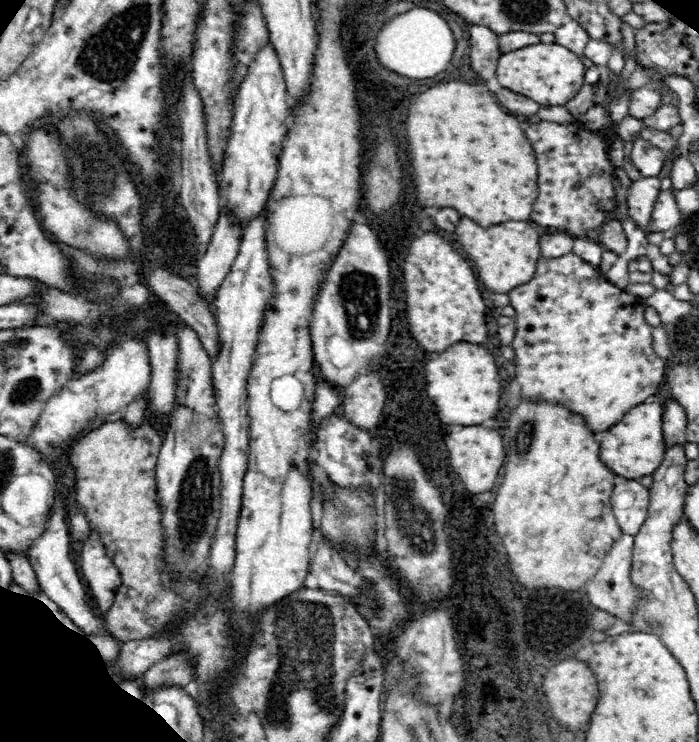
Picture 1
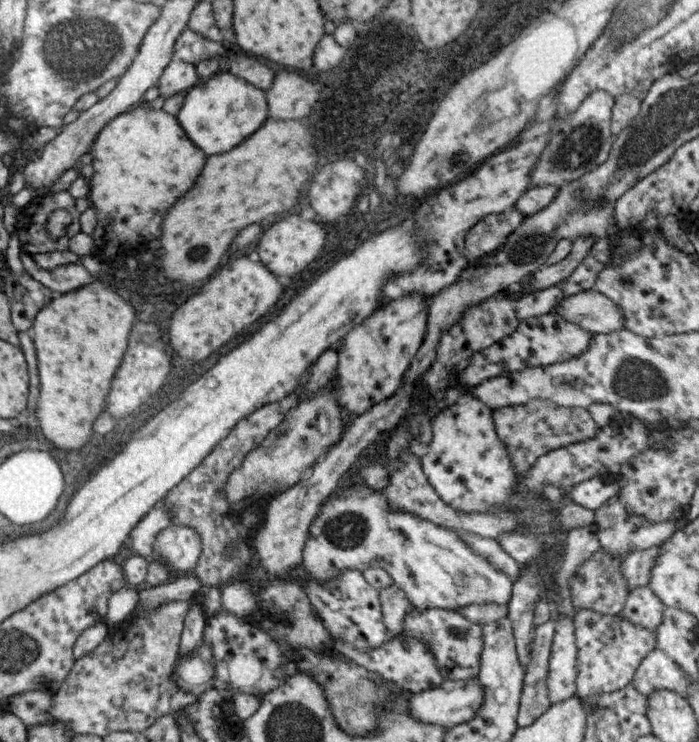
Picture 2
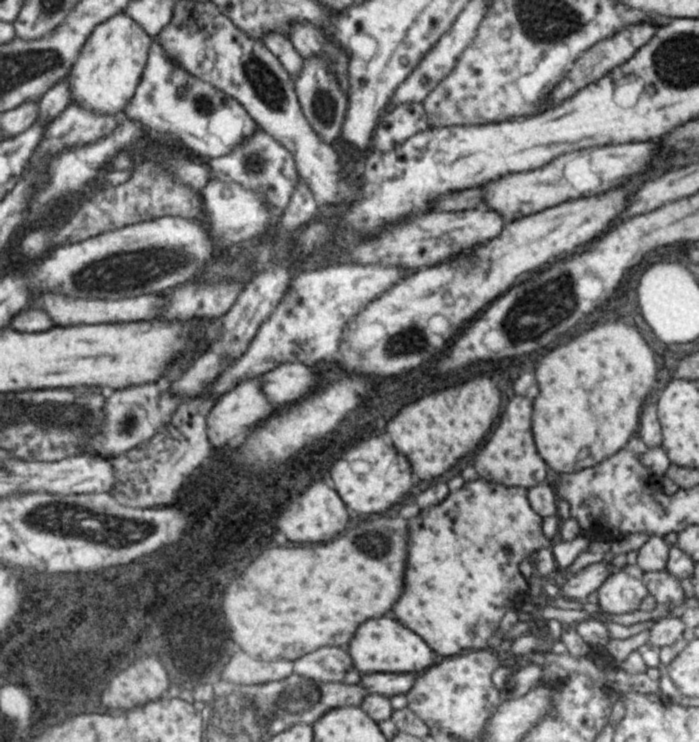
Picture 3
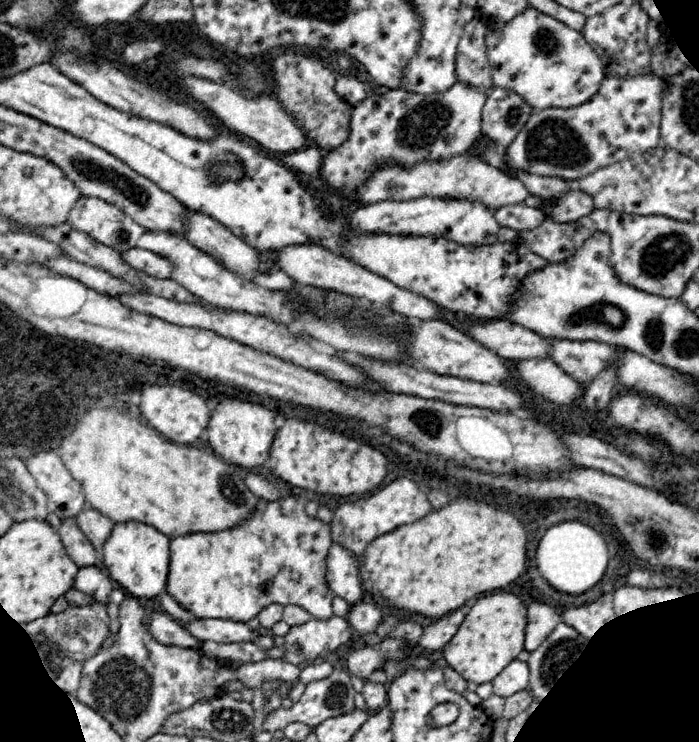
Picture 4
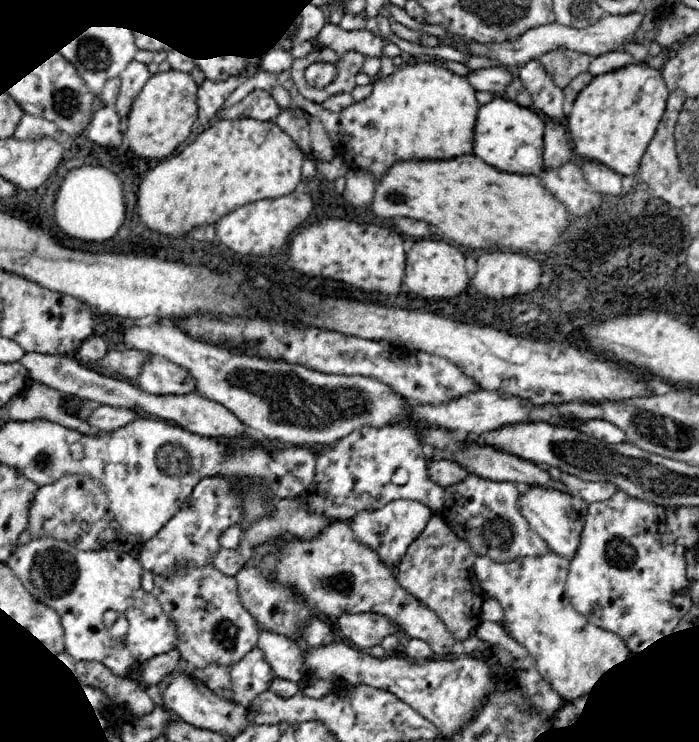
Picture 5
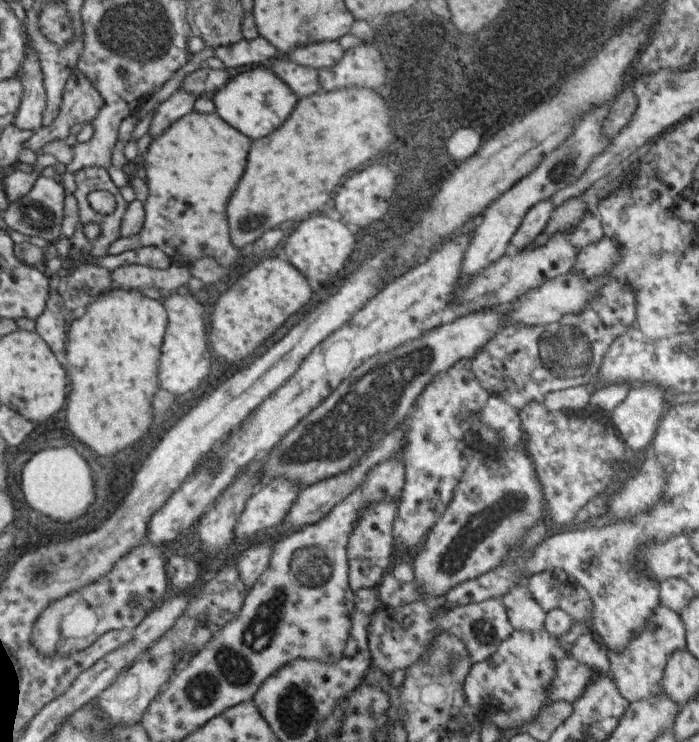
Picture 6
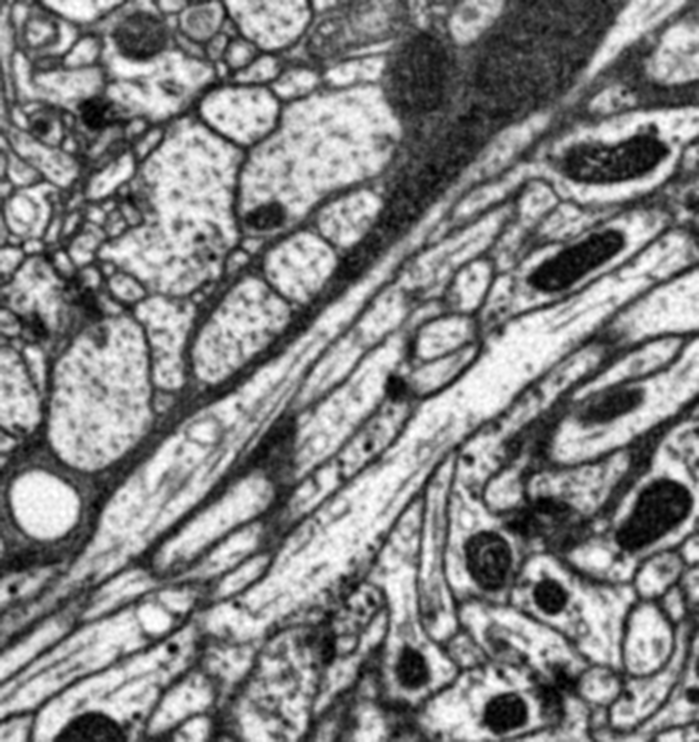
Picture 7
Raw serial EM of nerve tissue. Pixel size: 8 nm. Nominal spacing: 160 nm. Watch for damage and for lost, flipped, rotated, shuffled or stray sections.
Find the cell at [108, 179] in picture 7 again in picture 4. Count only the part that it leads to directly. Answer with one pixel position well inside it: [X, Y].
[223, 631]

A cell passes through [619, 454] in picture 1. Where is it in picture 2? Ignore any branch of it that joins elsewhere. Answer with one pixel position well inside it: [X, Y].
[219, 113]

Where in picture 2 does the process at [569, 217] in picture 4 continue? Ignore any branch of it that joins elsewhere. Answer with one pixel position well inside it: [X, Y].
[456, 644]

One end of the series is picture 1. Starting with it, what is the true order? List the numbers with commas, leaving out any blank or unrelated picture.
1, 3, 7, 4, 6, 5, 2

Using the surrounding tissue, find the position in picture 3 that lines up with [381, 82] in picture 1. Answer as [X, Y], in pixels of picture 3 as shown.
[618, 277]

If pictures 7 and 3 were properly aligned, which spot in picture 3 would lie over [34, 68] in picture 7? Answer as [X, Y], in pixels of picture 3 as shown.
[589, 737]

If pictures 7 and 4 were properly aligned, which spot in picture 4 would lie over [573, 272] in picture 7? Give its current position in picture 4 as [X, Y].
[124, 183]

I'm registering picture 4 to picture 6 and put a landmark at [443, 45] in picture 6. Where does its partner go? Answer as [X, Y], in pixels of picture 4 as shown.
[4, 418]

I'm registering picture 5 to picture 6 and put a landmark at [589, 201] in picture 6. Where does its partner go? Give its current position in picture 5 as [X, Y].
[632, 466]

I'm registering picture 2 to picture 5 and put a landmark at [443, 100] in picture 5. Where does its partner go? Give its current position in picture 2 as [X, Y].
[155, 146]

